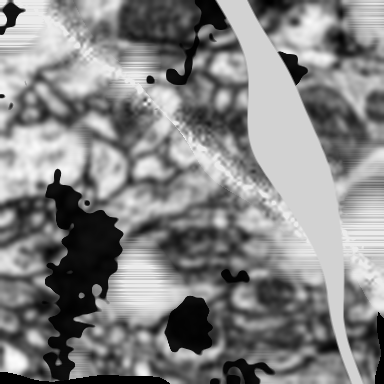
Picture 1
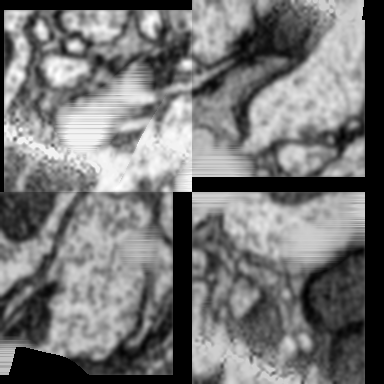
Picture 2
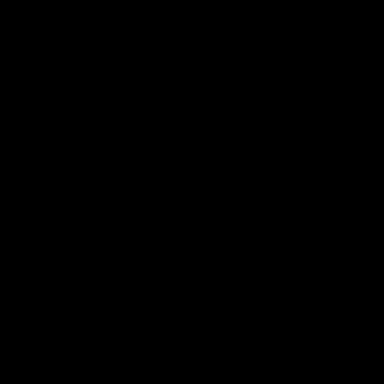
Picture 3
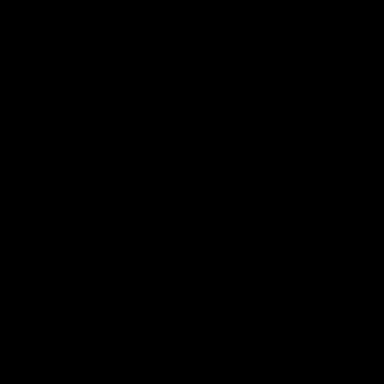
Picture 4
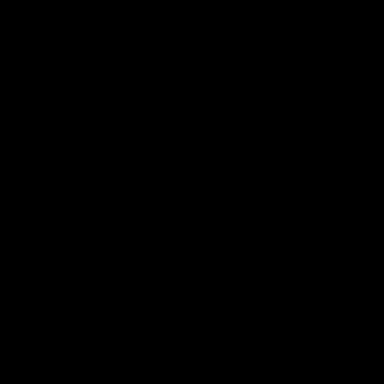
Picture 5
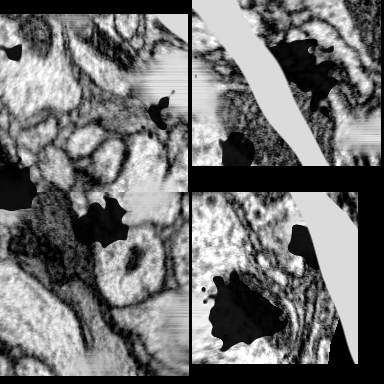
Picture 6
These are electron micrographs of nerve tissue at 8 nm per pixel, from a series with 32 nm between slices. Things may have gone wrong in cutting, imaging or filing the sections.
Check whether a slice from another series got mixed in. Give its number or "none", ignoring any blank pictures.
1

